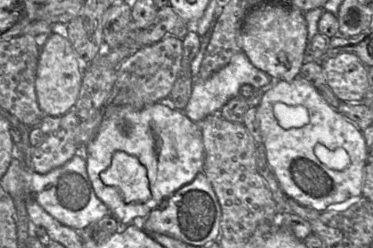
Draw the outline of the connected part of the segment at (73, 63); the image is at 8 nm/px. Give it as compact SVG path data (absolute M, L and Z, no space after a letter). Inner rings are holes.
M64 28L52 33L41 48L35 80L38 104L44 115L59 116L73 110L82 83L83 67L71 42L65 37Z

